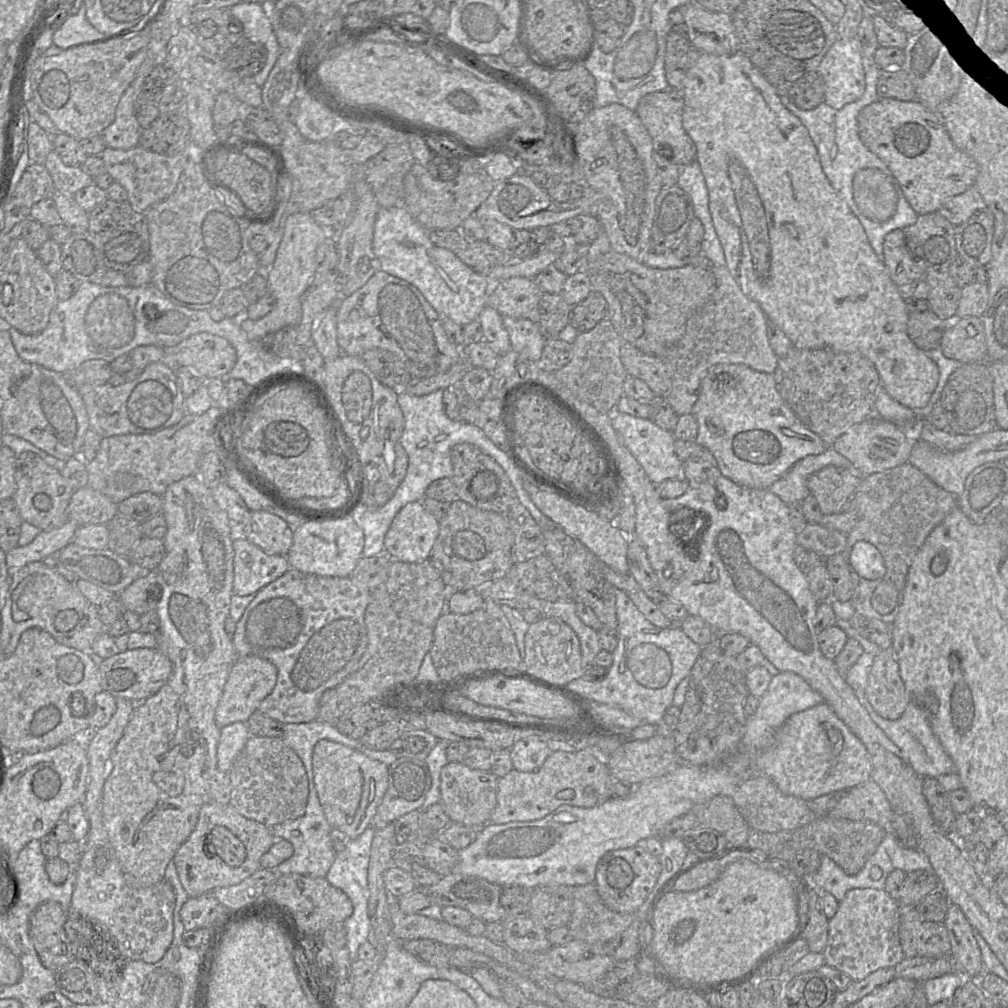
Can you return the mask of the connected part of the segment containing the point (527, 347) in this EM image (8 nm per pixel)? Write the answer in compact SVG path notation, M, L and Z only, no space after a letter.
M502 317L502 323L508 332L511 349L530 363L538 362L542 357L545 339L536 323L511 317Z

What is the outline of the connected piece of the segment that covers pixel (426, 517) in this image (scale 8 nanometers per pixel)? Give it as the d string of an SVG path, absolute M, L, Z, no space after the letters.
M421 501L406 504L394 517L384 539L384 553L392 560L415 563L429 560L439 535L439 521L425 510Z

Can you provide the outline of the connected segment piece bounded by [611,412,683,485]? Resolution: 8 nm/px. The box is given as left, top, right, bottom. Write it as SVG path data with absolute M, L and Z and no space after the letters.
M614 412L611 421L623 444L644 469L652 483L658 485L666 480L682 477L683 462L675 454L675 437L672 432L660 428L650 419L637 418L620 412Z

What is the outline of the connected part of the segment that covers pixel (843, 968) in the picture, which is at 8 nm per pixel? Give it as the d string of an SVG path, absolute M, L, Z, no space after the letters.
M849 890L828 922L828 940L823 951L826 964L848 975L852 982L879 969L895 967L905 958L899 937L900 916L900 906L885 890Z

